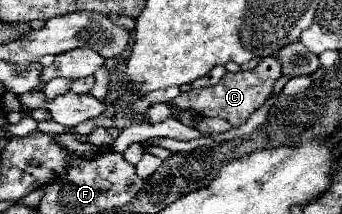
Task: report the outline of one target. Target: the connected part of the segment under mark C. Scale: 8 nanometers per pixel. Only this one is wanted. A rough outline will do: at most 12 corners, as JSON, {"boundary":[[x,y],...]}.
{"boundary":[[274,56],[170,104],[244,124],[282,76]]}

